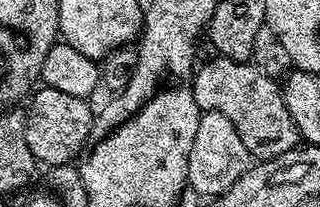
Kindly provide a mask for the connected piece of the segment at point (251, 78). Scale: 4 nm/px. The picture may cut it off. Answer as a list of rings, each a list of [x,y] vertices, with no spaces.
[[[213,58],[193,72],[192,90],[196,105],[202,111],[224,113],[224,117],[236,125],[240,141],[244,141],[248,153],[255,160],[271,159],[299,146],[298,127],[282,100],[282,87],[267,75],[262,75],[260,69],[256,69],[249,61]]]

